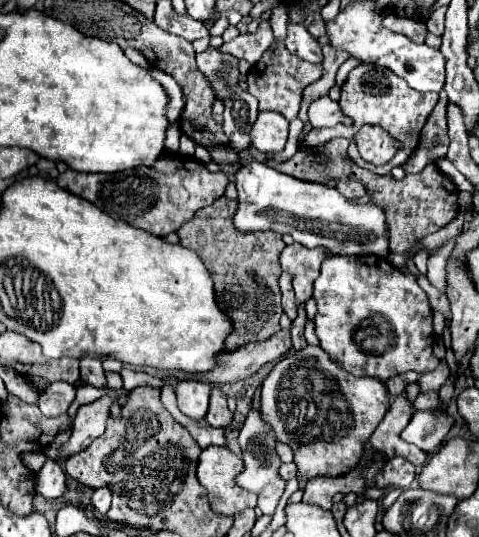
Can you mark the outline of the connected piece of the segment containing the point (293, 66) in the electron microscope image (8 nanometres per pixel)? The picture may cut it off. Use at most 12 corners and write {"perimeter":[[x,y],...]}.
{"perimeter":[[272,42],[246,82],[260,110],[288,120],[322,64]]}

